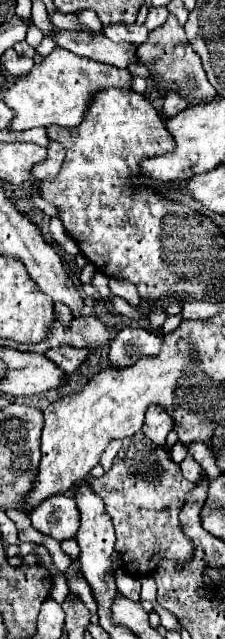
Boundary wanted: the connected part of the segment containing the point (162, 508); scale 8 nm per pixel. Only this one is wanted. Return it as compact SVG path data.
M136 432L122 440L112 470L88 480L88 486L104 500L106 512L114 522L116 552L128 574L152 574L164 558L182 562L192 556L192 542L184 536L178 514L194 484L184 480L180 466L170 460L170 446L158 446L142 432Z

